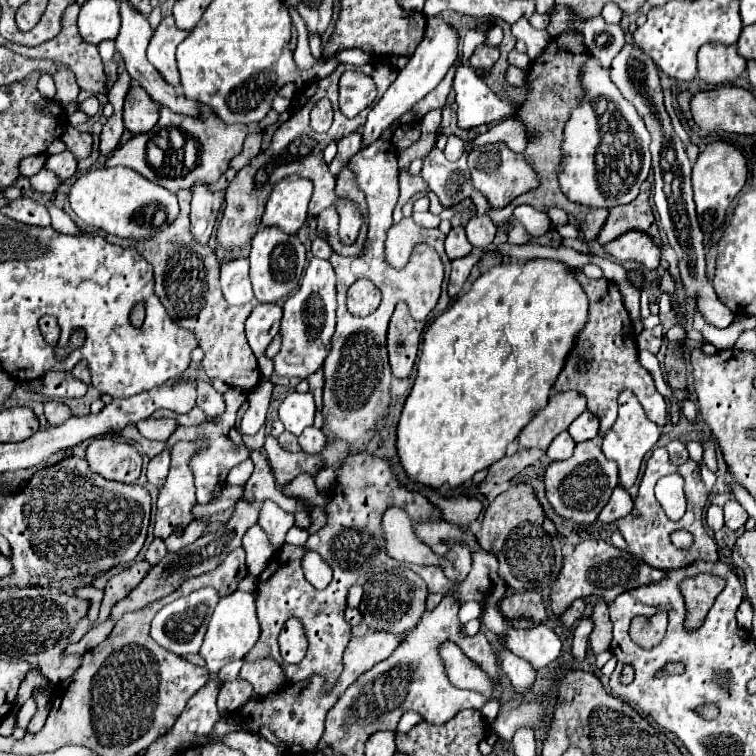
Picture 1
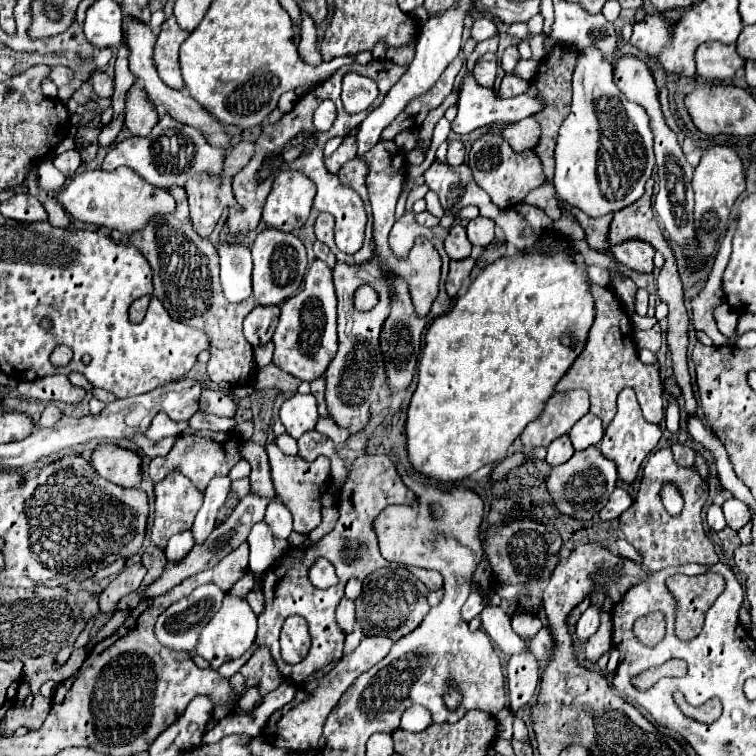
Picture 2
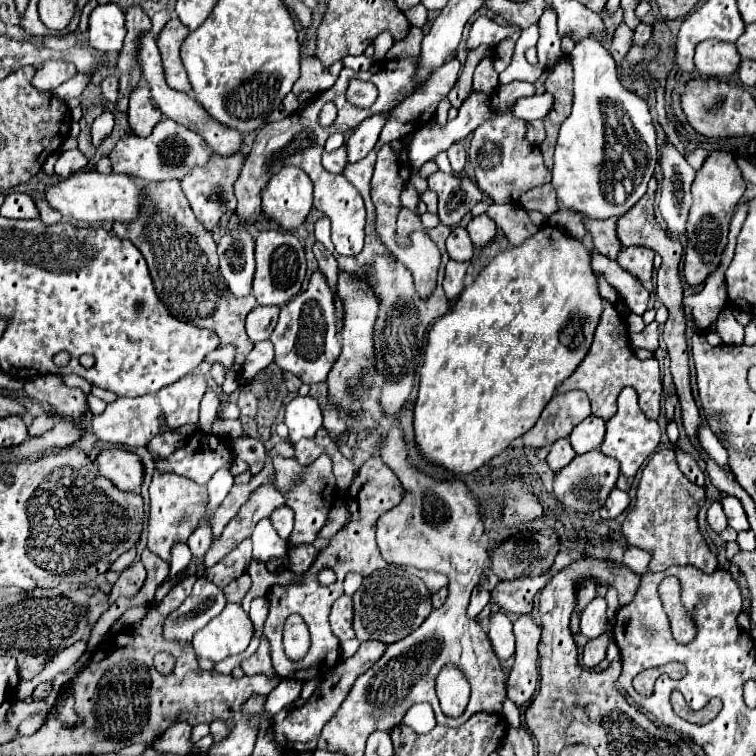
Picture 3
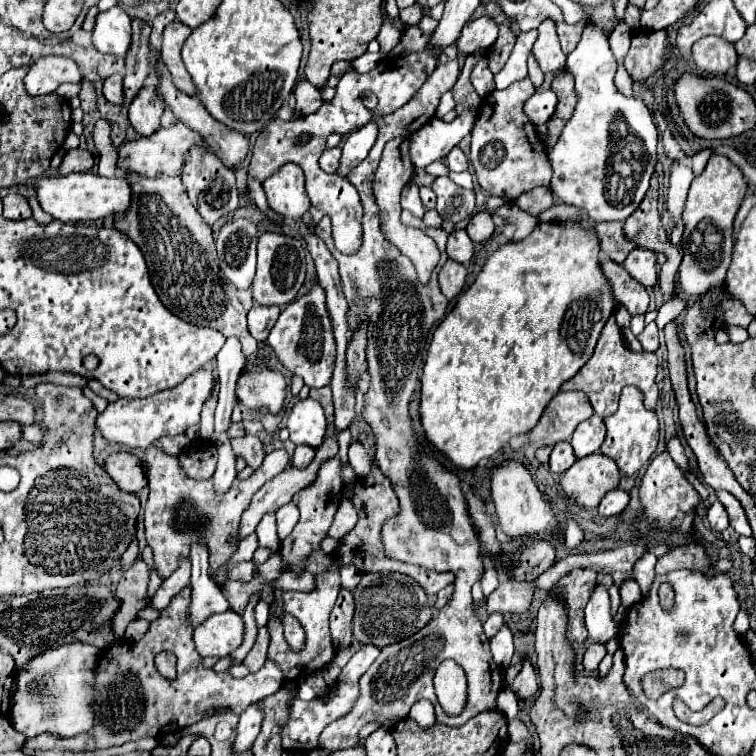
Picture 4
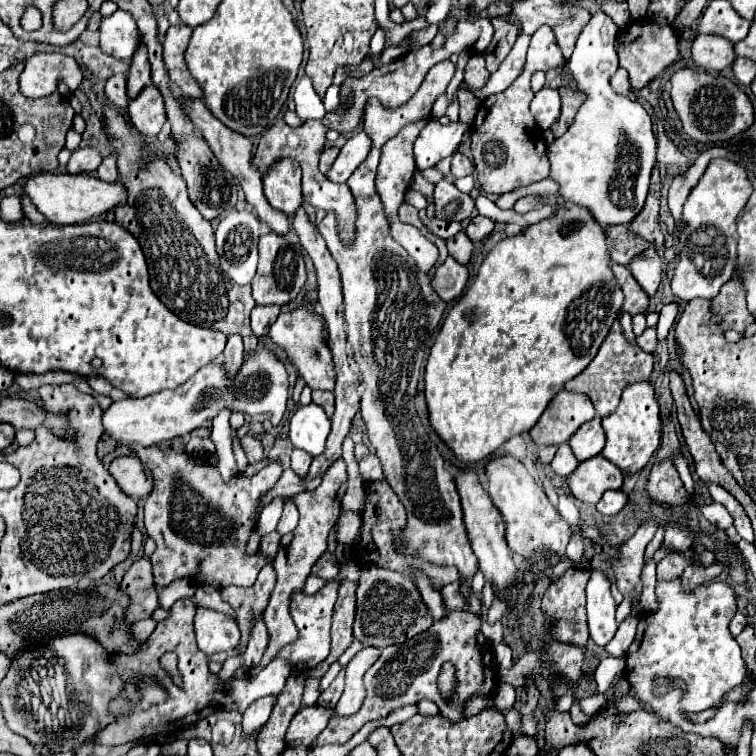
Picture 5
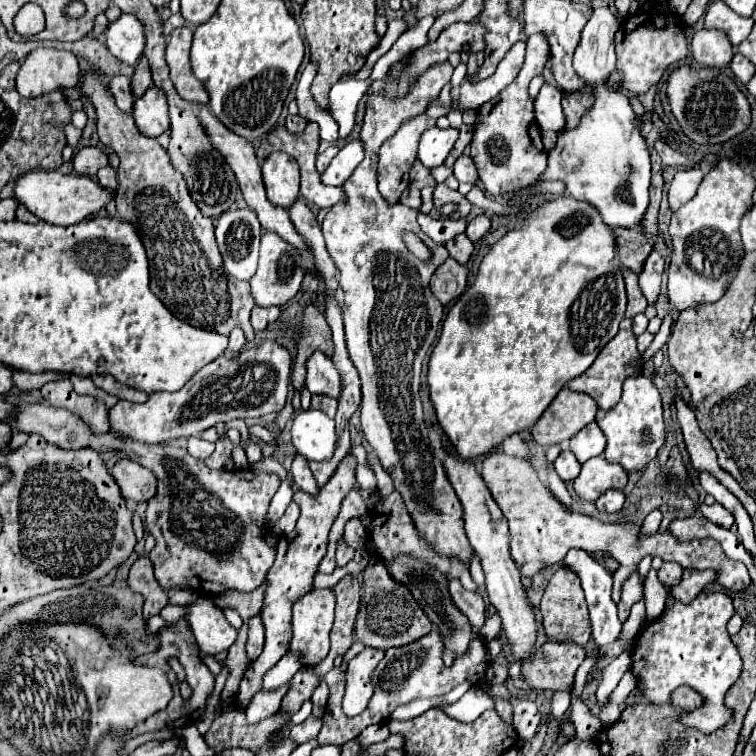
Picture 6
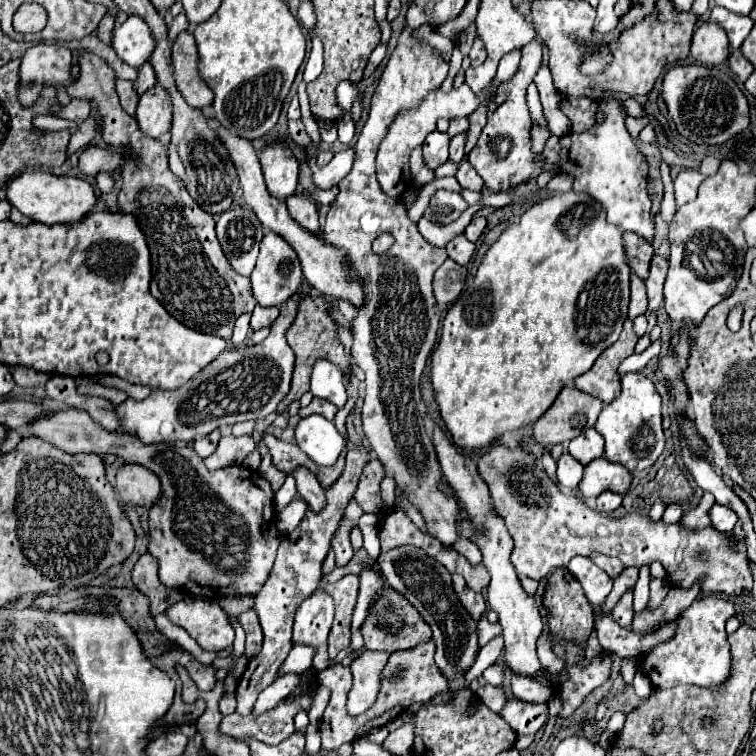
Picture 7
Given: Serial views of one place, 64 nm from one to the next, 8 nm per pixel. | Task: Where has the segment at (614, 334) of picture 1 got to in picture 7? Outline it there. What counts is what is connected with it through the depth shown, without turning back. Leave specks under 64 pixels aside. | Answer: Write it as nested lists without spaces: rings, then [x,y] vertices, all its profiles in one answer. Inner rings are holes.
[[[626,320],[620,338],[600,354],[600,360],[596,360],[592,372],[586,372],[580,376],[580,380],[574,380],[574,386],[586,394],[596,396],[602,400],[602,404],[614,402],[616,396],[620,396],[618,366],[624,358],[634,354],[636,342],[638,336],[632,330],[632,320]]]

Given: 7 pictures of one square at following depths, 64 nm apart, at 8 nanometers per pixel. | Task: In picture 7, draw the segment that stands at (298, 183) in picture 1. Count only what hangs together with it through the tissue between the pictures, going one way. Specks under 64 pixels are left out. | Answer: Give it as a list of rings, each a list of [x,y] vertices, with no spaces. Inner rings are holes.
[[[264,146],[258,152],[268,192],[276,200],[286,200],[296,192],[298,186],[298,164],[292,152],[280,146]]]

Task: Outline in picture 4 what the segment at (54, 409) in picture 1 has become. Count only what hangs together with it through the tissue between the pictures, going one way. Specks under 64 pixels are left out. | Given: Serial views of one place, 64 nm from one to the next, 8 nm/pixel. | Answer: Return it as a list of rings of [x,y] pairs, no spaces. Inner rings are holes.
[[[34,422],[34,424],[28,424],[28,426],[24,426],[22,428],[22,432],[24,432],[24,438],[26,440],[30,440],[30,442],[40,442],[44,436],[44,430],[42,430],[42,426],[38,424],[38,422]]]

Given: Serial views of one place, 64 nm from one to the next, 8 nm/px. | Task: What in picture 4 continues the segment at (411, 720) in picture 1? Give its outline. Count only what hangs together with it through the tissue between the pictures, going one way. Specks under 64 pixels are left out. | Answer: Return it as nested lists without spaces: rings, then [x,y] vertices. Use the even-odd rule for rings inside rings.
[[[418,700],[418,702],[412,706],[408,718],[414,720],[414,722],[416,722],[420,728],[424,728],[424,730],[436,724],[436,718],[434,718],[434,706],[432,706],[428,700]]]

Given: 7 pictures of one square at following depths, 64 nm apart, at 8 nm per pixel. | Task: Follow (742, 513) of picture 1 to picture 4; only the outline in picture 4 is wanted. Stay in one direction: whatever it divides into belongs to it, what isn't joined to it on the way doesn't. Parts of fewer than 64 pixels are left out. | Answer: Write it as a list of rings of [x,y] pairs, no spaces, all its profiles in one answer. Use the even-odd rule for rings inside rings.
[[[718,490],[716,494],[718,494],[718,500],[722,502],[722,506],[724,506],[726,512],[728,512],[730,526],[732,526],[738,534],[750,536],[752,530],[750,530],[750,524],[748,524],[748,520],[746,520],[746,514],[744,514],[742,504],[740,504],[732,494],[728,494],[728,492],[724,492],[724,490]]]

